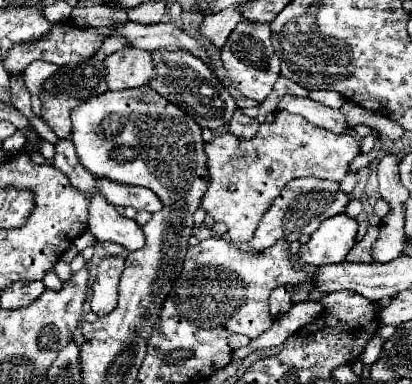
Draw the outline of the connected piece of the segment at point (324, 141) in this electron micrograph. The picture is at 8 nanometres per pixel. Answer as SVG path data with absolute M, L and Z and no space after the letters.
M278 110L272 122L260 124L254 138L238 138L230 130L206 142L210 184L202 196L200 208L228 226L228 236L236 244L244 244L254 234L258 220L270 208L278 192L294 178L314 176L342 182L348 164L360 154L360 146L350 134L334 134L310 124L306 118Z

